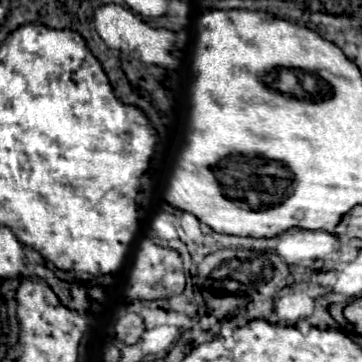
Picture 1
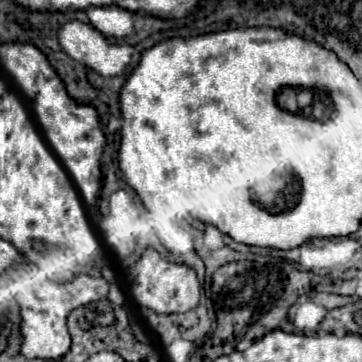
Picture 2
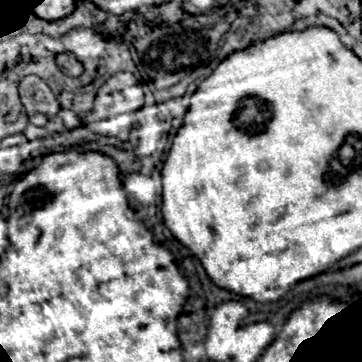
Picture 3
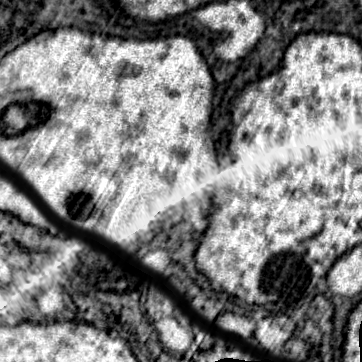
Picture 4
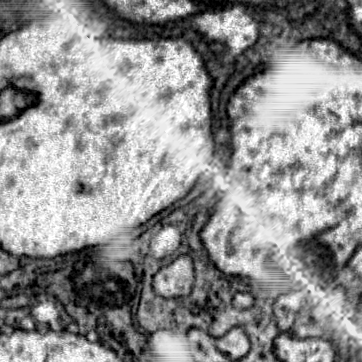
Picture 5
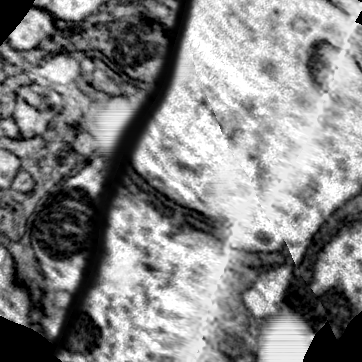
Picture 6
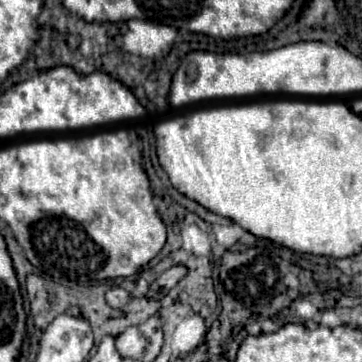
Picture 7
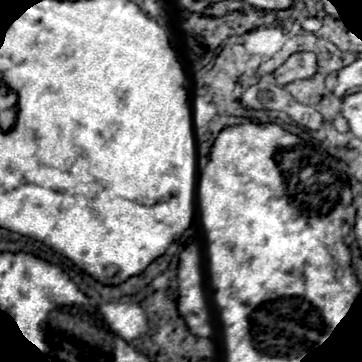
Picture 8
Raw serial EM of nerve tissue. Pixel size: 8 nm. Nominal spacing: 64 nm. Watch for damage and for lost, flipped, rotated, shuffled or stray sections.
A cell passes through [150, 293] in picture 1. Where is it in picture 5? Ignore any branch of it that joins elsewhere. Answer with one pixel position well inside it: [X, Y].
[176, 280]

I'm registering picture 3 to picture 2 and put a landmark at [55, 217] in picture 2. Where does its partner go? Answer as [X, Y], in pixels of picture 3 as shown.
[55, 230]

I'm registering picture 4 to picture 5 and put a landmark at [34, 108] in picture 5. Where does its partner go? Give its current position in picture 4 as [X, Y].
[35, 127]

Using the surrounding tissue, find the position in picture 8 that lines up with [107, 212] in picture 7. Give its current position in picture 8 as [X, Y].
[253, 193]

